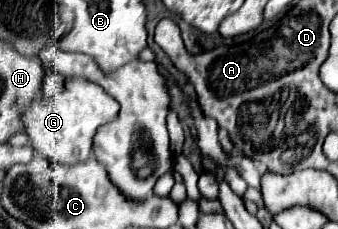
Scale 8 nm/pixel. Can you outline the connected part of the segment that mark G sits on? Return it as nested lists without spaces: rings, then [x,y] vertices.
[[[69,77],[65,81],[63,93],[55,95],[53,99],[33,99],[33,103],[23,109],[21,121],[37,153],[47,157],[51,163],[77,163],[79,159],[91,157],[91,145],[97,127],[115,119],[117,111],[119,103],[101,87],[83,77]]]

